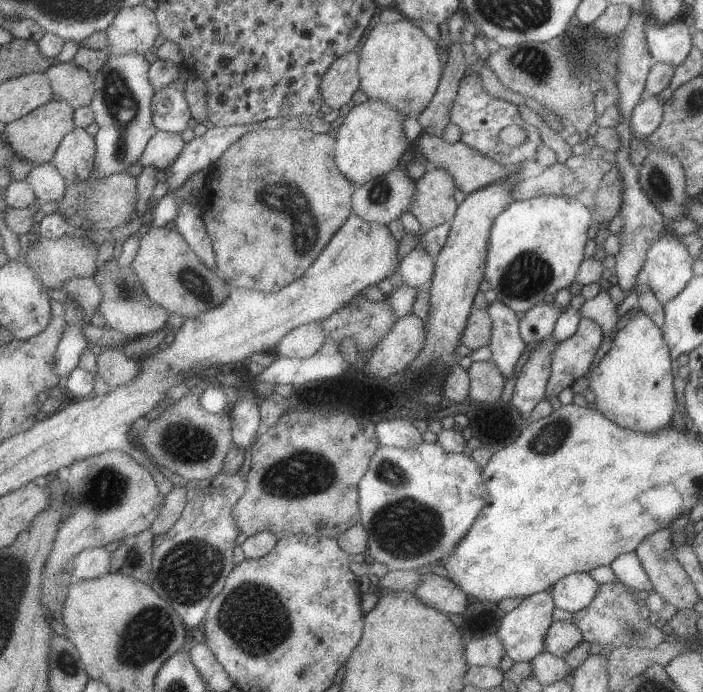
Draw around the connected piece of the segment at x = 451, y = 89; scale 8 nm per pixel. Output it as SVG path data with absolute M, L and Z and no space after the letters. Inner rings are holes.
M461 41L450 44L447 50L447 62L442 67L436 92L427 107L415 116L422 131L427 135L441 137L445 125L450 122L448 113L453 105L459 80L463 79L463 73L469 61L464 58L460 43Z

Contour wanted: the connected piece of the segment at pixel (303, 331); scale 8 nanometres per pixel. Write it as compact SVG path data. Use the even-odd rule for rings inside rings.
M319 323L300 325L288 331L274 347L273 353L278 357L305 359L311 357L326 340Z

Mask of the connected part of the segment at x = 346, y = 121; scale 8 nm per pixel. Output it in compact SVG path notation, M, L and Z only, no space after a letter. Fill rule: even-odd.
M367 99L366 102L353 106L345 118L336 122L337 134L332 156L335 167L351 187L361 186L398 167L399 158L403 156L408 144L401 129L404 118L390 108L389 104Z

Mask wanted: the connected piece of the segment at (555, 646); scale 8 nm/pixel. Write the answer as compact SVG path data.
M552 621L543 638L543 649L552 656L563 657L582 641L581 632L572 621Z

